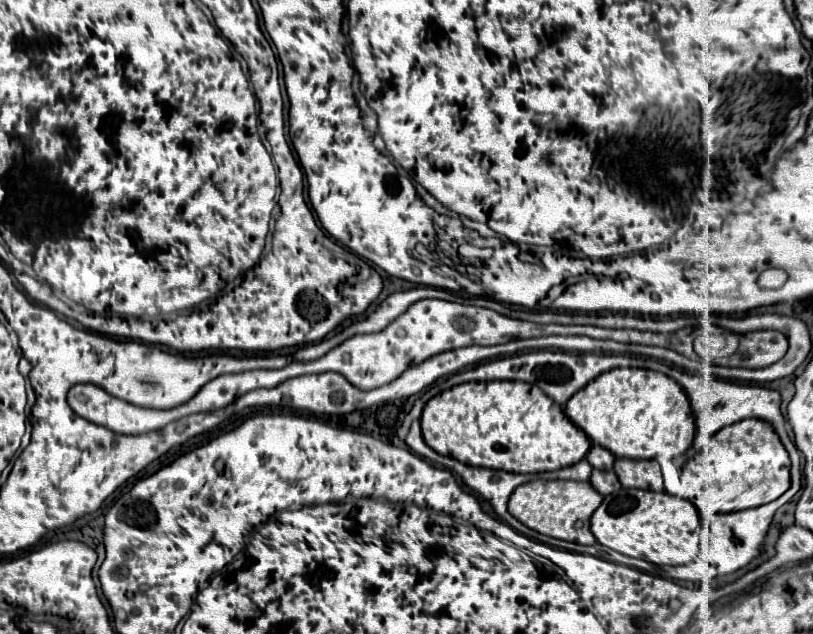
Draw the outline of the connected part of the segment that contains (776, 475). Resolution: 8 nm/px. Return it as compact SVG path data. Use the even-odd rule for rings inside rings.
M744 419L740 423L724 427L706 445L702 445L696 457L684 465L680 479L684 487L684 499L692 501L698 507L702 519L710 521L710 517L716 513L752 509L778 499L790 487L790 459L784 445L776 437L774 429L766 421Z

